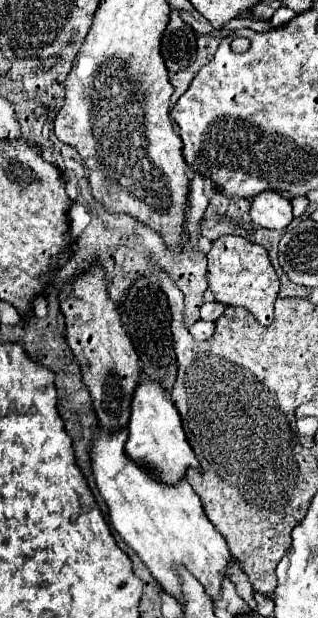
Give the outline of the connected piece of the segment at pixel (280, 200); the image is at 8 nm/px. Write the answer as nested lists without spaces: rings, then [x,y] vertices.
[[[264,191],[254,197],[250,217],[266,229],[284,229],[292,221],[290,201],[276,191]]]

